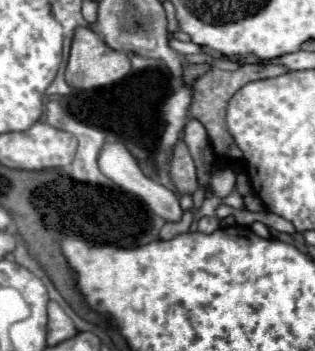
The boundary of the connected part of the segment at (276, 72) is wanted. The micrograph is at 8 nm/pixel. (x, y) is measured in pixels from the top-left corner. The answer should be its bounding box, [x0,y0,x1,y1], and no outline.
[192,64,288,158]

